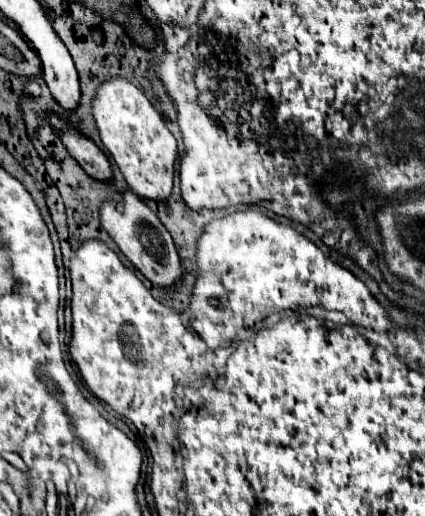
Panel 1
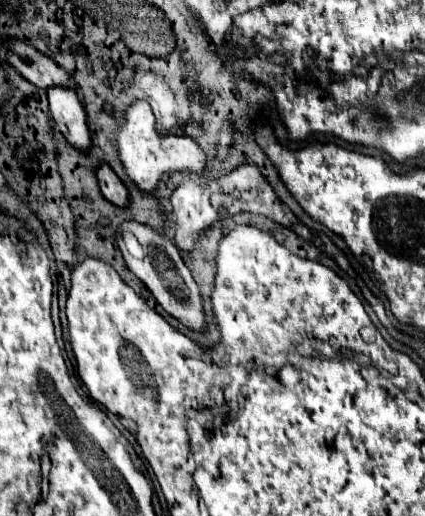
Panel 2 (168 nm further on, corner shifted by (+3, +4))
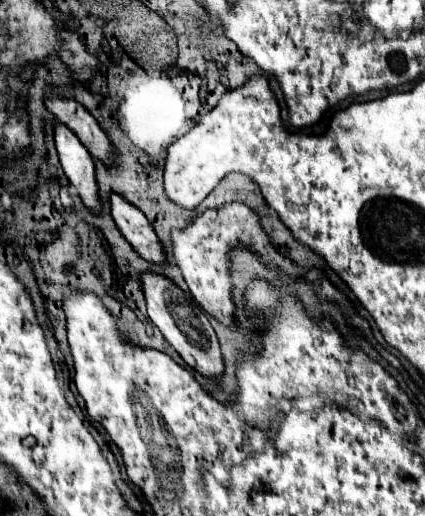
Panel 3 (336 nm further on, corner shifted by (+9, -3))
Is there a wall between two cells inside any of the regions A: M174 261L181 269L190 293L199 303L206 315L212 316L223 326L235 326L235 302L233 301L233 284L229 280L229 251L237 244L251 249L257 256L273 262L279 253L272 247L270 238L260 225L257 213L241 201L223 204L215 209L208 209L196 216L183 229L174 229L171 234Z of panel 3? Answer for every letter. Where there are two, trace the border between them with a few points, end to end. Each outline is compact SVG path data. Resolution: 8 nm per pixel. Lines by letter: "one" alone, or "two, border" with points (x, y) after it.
A: one

